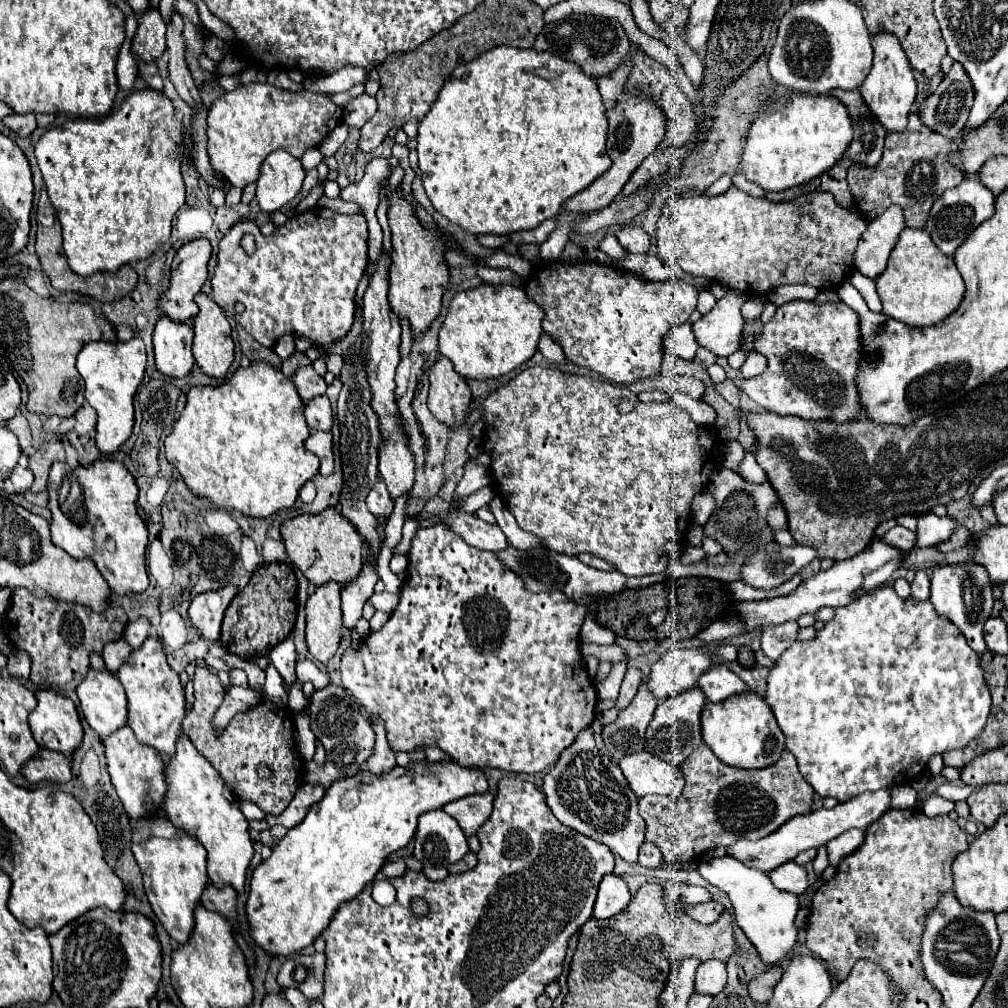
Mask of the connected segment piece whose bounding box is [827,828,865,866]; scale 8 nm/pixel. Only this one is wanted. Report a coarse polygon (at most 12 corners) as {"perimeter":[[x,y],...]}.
{"perimeter":[[847,830],[827,844],[829,862],[855,852],[865,840],[863,830]]}

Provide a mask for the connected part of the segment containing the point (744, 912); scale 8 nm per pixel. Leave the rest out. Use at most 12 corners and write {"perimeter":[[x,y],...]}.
{"perimeter":[[701,860],[765,966],[797,946],[799,898],[739,860]]}

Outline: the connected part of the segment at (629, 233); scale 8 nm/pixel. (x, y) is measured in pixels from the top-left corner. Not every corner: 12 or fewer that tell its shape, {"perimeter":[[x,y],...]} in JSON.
{"perimeter":[[623,228],[615,236],[631,254],[651,248],[643,228]]}

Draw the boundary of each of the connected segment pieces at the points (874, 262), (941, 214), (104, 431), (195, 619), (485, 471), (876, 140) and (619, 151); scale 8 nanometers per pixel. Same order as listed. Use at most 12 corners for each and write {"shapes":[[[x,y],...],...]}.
{"shapes":[[[889,206],[867,224],[855,270],[875,280],[887,266],[905,220]],[[977,178],[945,190],[925,232],[953,256],[995,214],[995,196]],[[141,336],[87,342],[77,354],[97,446],[115,452],[133,430],[145,372]],[[235,586],[207,590],[187,610],[193,630],[219,640]],[[465,462],[465,474],[457,486],[453,508],[459,508],[459,496],[473,494],[491,484],[489,468]],[[833,90],[853,118],[853,140],[843,158],[875,166],[885,128],[857,90]],[[627,98],[607,112],[611,168],[561,212],[597,212],[663,142],[665,112]]]}

